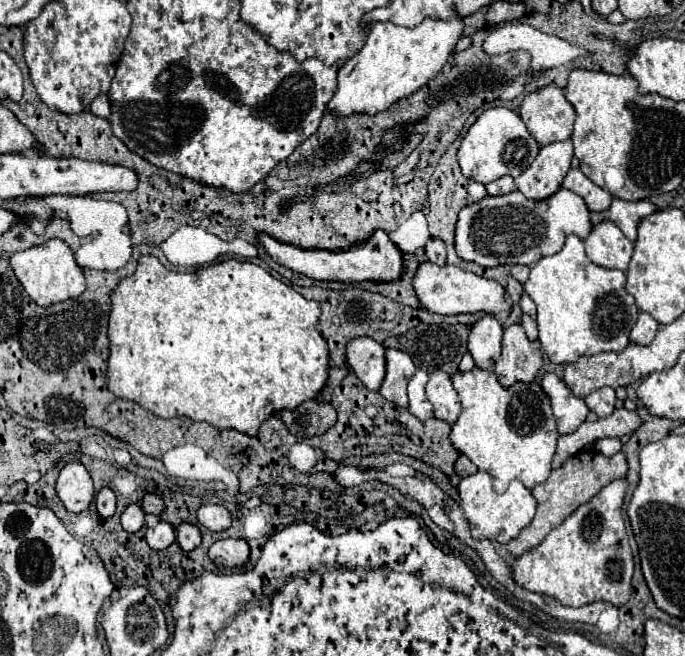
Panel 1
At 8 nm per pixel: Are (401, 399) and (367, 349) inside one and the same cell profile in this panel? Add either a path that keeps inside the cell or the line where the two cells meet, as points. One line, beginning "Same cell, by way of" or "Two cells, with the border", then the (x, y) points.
Two cells, with the border (379, 392), (379, 389), (383, 384), (383, 379), (385, 379), (386, 375), (386, 348)

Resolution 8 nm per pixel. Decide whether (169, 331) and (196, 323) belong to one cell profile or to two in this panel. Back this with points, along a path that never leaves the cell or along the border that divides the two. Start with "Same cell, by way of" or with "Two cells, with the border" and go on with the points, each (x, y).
Same cell, by way of (175, 325)

